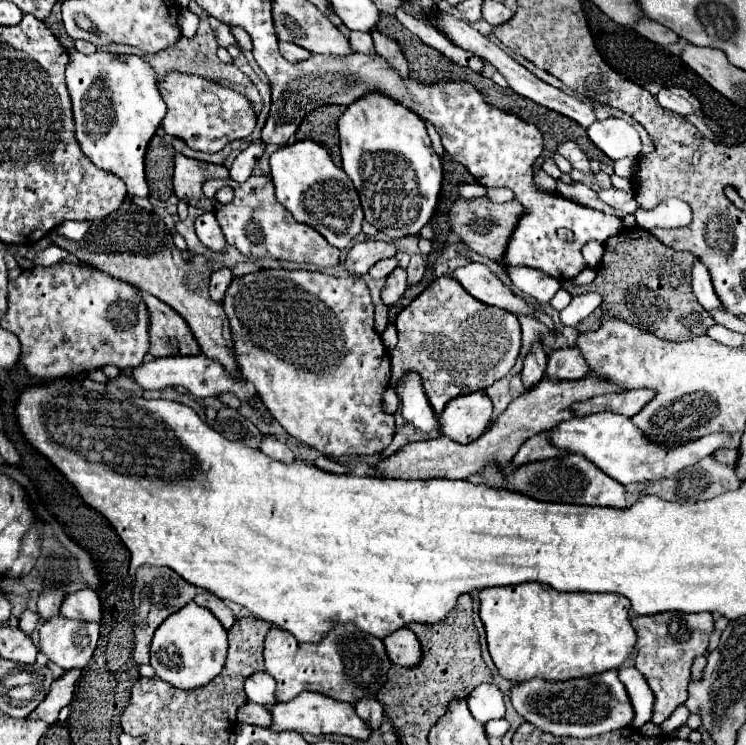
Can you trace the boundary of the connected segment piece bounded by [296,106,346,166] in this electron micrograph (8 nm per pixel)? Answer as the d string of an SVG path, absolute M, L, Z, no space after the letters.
M322 106L322 108L316 108L314 112L310 112L298 132L296 132L296 140L302 140L302 138L312 138L316 140L318 144L322 144L336 166L342 166L342 160L340 160L340 146L338 146L338 130L336 130L336 122L338 118L342 116L346 108L344 106Z

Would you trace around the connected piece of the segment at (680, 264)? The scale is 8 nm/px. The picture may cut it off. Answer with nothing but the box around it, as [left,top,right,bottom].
[568,228,714,340]

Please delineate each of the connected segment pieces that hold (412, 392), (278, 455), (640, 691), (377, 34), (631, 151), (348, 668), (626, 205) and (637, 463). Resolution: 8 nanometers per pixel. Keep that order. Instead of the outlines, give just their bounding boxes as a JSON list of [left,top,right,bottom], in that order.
[[396,372,440,432],[258,436,294,462],[620,668,654,728],[372,28,408,78],[588,118,642,160],[264,624,390,702],[598,188,637,215],[552,412,730,484]]

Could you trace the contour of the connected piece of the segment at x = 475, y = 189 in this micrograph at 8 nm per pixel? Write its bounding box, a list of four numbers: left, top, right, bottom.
[458,184,486,198]

